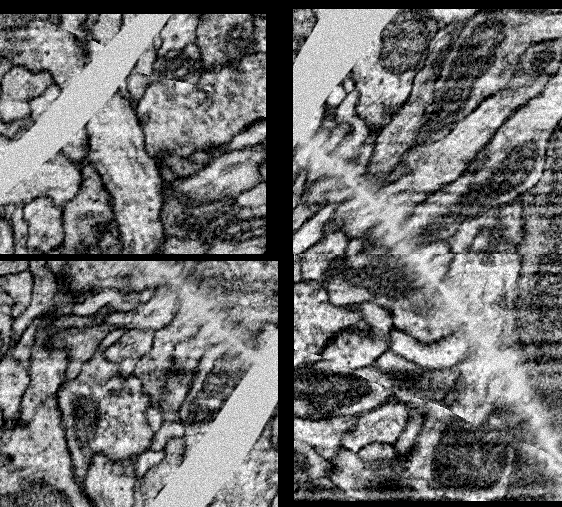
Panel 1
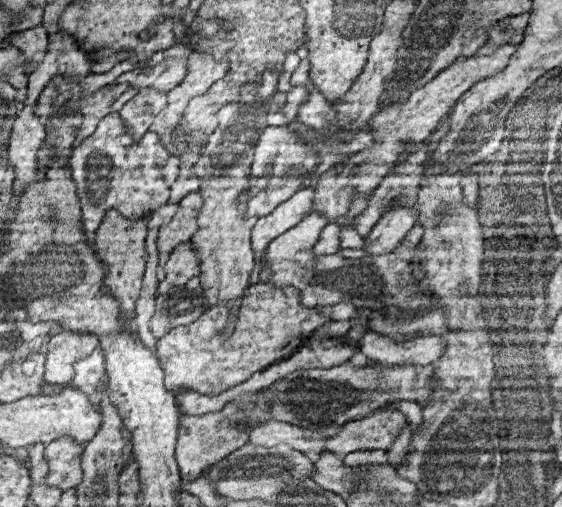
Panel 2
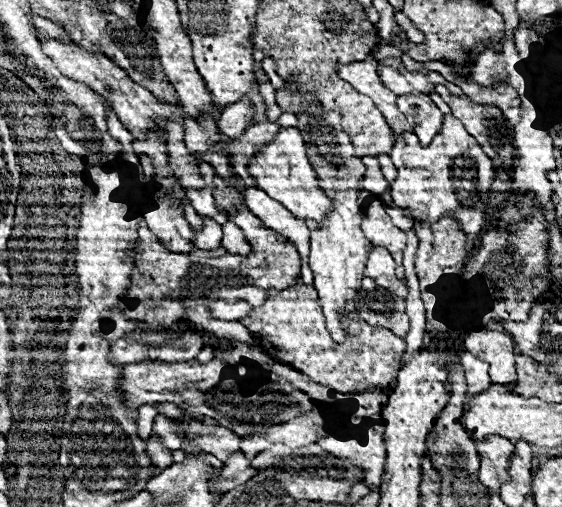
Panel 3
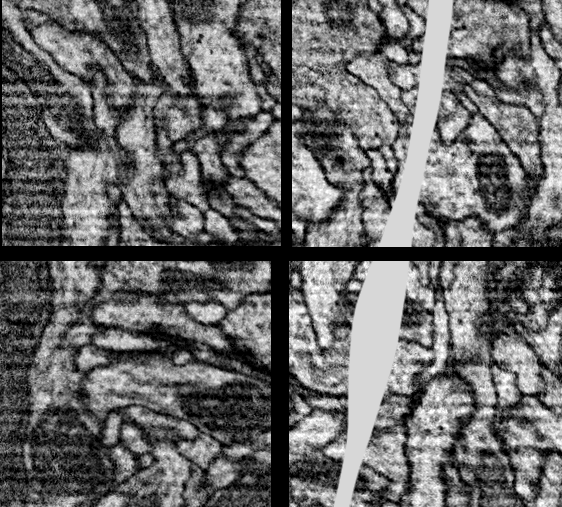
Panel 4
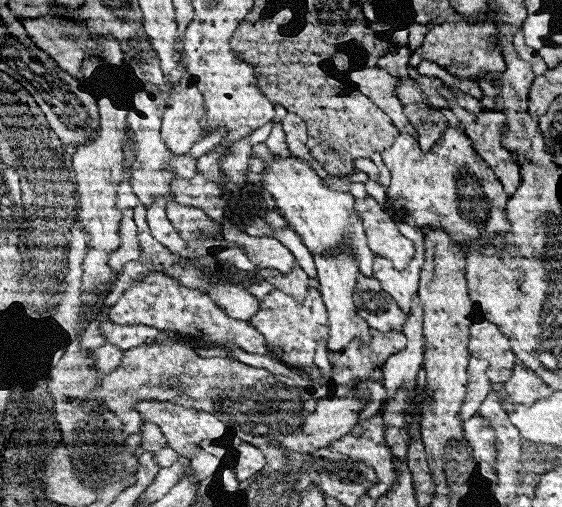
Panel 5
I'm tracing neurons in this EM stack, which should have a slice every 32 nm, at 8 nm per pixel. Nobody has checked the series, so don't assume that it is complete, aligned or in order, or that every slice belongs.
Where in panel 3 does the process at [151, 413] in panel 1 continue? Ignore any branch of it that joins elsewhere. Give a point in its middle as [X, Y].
[389, 171]

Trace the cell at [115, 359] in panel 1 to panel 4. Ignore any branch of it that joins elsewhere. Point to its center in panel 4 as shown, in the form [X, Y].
[448, 113]

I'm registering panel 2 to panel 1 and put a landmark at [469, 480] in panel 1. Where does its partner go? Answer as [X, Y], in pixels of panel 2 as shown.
[457, 484]

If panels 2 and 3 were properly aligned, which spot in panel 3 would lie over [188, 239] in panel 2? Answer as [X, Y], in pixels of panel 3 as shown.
[373, 239]

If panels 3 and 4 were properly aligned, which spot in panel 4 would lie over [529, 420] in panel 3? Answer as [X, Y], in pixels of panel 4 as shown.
[561, 432]

